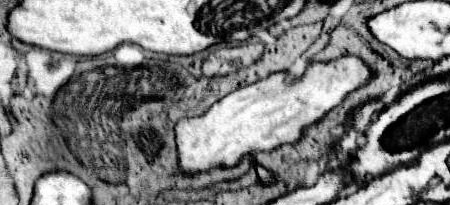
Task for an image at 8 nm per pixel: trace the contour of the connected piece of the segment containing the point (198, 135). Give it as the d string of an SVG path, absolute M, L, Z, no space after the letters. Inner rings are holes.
M340 57L328 63L310 63L304 77L288 85L284 73L272 73L248 87L236 89L210 107L202 117L176 123L176 143L180 169L186 173L206 171L216 165L236 165L254 151L272 151L284 143L296 143L304 127L322 119L350 91L364 85L370 77L368 67L358 57Z

